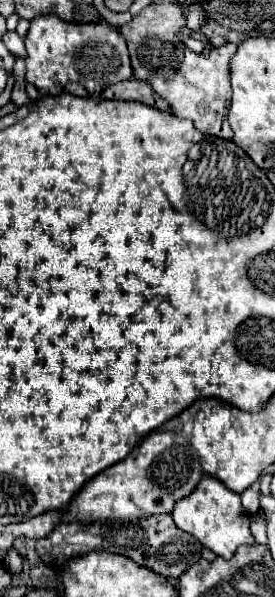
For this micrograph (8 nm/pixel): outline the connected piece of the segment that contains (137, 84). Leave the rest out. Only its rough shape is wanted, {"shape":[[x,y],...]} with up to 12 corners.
{"shape":[[137,78],[109,86],[105,100],[135,100],[159,110],[169,104]]}

